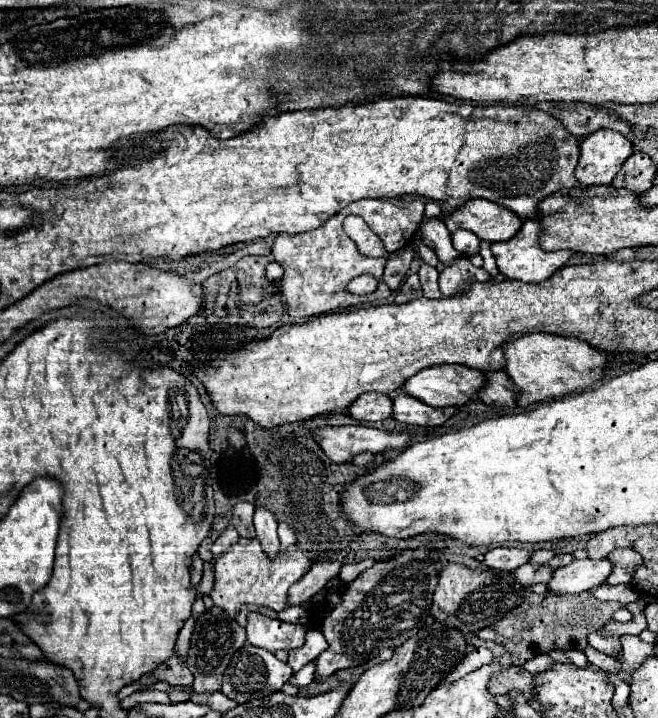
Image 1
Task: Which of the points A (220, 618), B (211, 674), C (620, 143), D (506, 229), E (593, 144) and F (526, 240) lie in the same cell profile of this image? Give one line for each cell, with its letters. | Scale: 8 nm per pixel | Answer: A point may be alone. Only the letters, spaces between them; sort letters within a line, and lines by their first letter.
A B
C E
D
F

